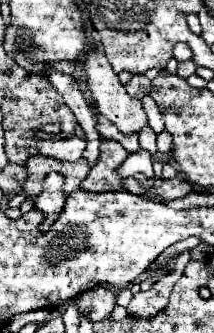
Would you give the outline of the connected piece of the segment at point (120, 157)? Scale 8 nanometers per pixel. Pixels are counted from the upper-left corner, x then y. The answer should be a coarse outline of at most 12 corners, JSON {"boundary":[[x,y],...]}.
{"boundary":[[100,139],[100,159],[82,191],[124,189],[118,173],[128,151]]}

